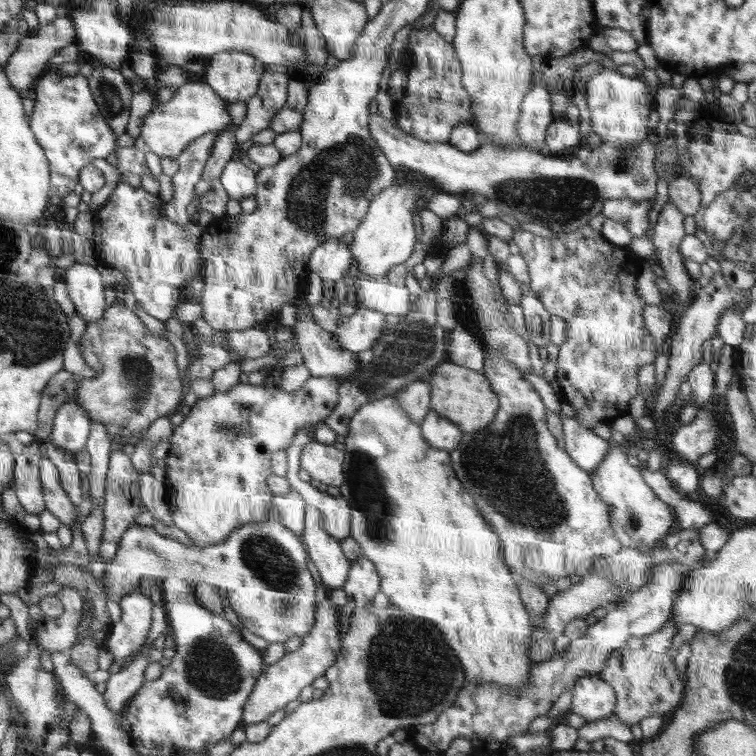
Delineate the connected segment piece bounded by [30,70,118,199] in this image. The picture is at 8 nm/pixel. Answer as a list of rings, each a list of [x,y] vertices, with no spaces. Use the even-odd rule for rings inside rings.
[[[57,70],[46,71],[34,84],[34,112],[30,116],[33,133],[45,149],[51,169],[51,193],[61,199],[78,184],[80,170],[93,158],[108,158],[115,150],[117,135],[98,110],[98,103],[88,90],[88,82],[80,73],[62,76]]]

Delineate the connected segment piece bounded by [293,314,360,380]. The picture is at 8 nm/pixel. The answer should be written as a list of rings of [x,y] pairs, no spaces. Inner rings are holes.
[[[297,314],[297,319],[293,331],[295,348],[302,353],[303,365],[311,376],[339,376],[346,380],[358,370],[356,353],[342,349],[336,337],[315,324],[310,314]]]

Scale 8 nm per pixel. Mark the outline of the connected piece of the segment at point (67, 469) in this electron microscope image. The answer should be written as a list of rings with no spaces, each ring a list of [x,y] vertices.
[[[50,438],[44,440],[47,450],[47,459],[56,465],[61,479],[61,485],[64,487],[69,499],[77,507],[82,502],[83,492],[81,485],[81,469],[77,465],[76,459],[61,448],[58,448]]]

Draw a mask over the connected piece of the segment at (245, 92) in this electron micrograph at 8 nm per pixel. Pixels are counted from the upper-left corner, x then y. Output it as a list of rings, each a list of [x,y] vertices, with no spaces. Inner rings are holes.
[[[239,50],[222,51],[205,60],[206,70],[202,78],[220,98],[226,102],[248,101],[258,90],[260,79],[264,75],[264,63],[255,56]]]

